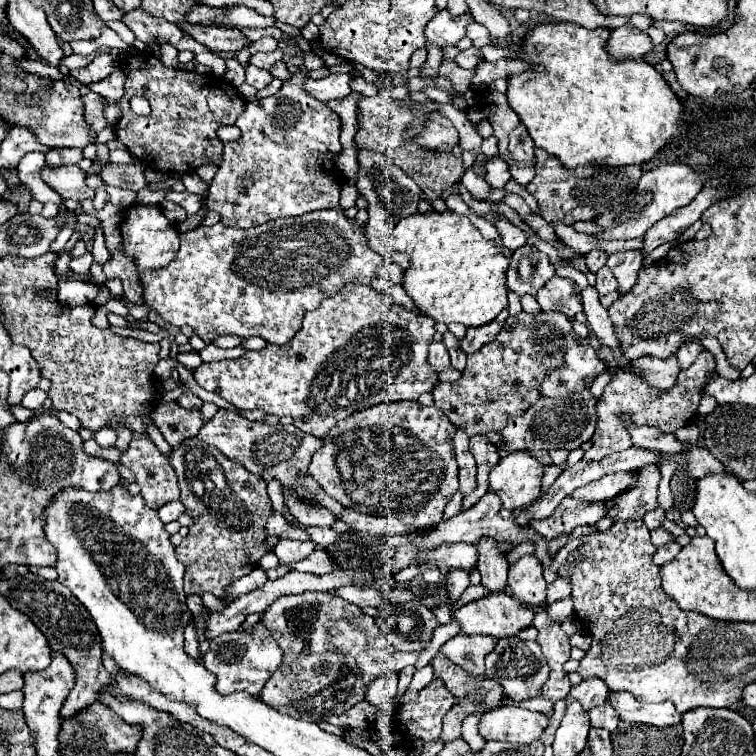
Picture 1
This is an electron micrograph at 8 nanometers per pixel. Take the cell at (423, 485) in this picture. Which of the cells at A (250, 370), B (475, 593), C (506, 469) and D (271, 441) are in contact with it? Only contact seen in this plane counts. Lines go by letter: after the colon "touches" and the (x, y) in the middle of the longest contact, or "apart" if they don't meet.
A: touches (364, 409)
B: apart
C: apart
D: touches (312, 455)

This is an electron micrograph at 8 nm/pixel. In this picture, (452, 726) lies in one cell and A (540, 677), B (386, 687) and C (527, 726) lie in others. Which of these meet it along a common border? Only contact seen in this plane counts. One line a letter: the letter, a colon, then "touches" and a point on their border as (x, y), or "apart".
A: touches (498, 683)
B: apart
C: touches (496, 708)

